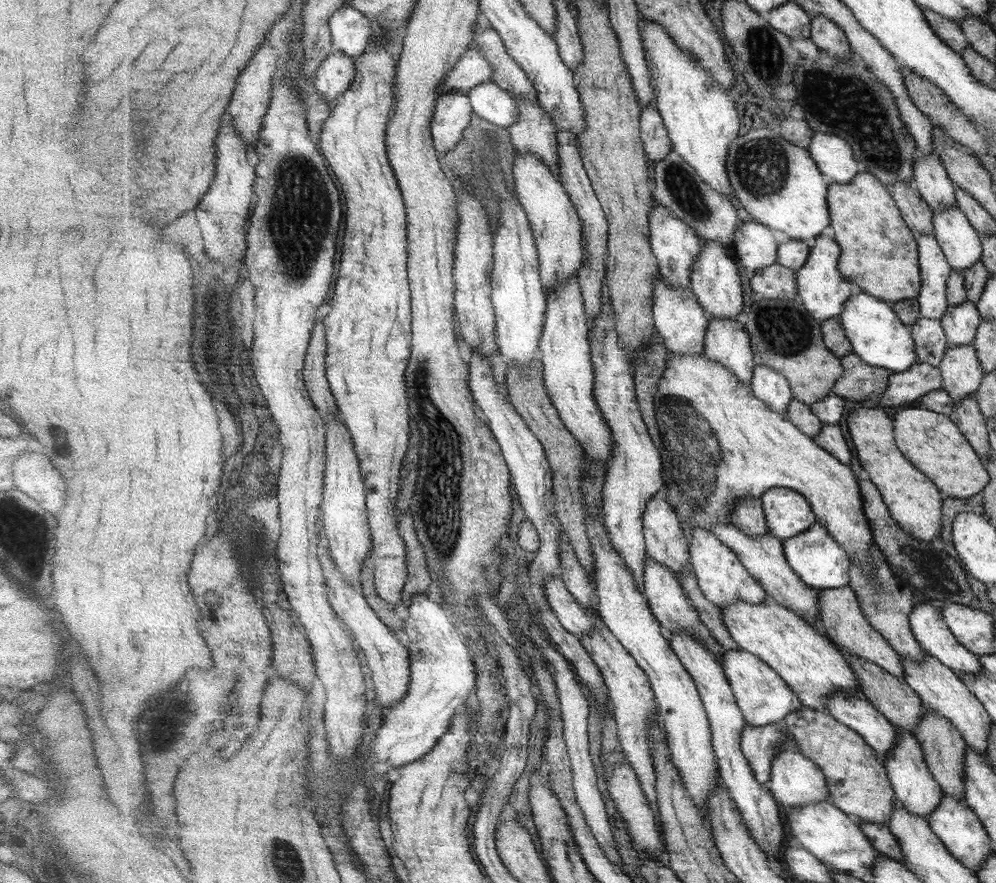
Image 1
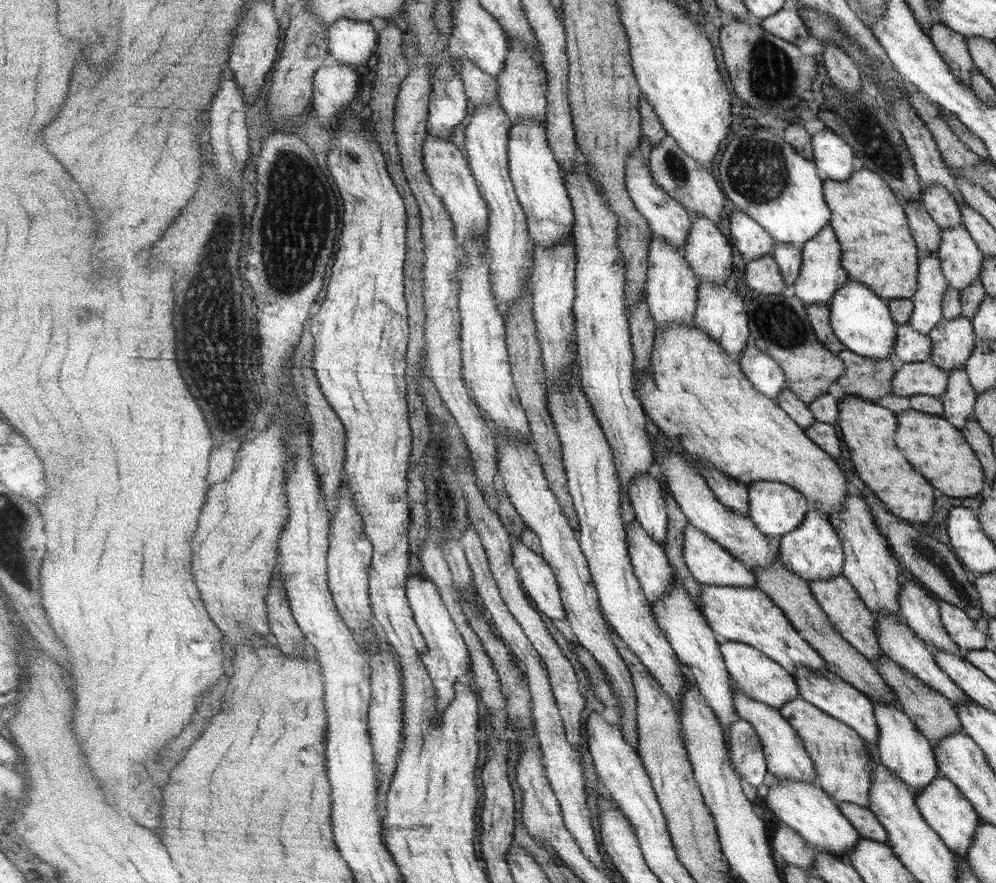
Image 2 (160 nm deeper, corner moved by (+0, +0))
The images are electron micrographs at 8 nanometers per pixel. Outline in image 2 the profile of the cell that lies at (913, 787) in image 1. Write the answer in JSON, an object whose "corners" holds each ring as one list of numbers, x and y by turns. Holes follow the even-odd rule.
{"corners":[[873,699,875,716,879,725,877,758,885,764,894,775,903,779,915,793,924,791,937,777,941,776,937,765,932,742,919,730,915,721,895,703,884,703]]}

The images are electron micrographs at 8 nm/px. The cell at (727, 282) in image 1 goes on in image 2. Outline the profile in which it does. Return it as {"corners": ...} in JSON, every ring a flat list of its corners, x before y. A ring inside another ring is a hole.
{"corners":[[693,216,693,226,691,227,686,245,683,251,686,259,691,263,691,268,696,272,699,282,709,282,709,284,725,284,729,276,733,274,733,249,735,246,731,240,727,240,725,234,717,227,708,216]]}

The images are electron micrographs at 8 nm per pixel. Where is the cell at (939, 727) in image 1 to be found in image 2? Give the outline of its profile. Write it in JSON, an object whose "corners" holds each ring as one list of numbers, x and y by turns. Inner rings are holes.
{"corners":[[883,655,880,659,871,659,870,661,893,689,900,707,915,721,919,730,925,734,933,746,938,745,942,738,964,730,954,702,949,700,942,692,931,688,931,685,928,685,908,668,901,666,887,655]]}

